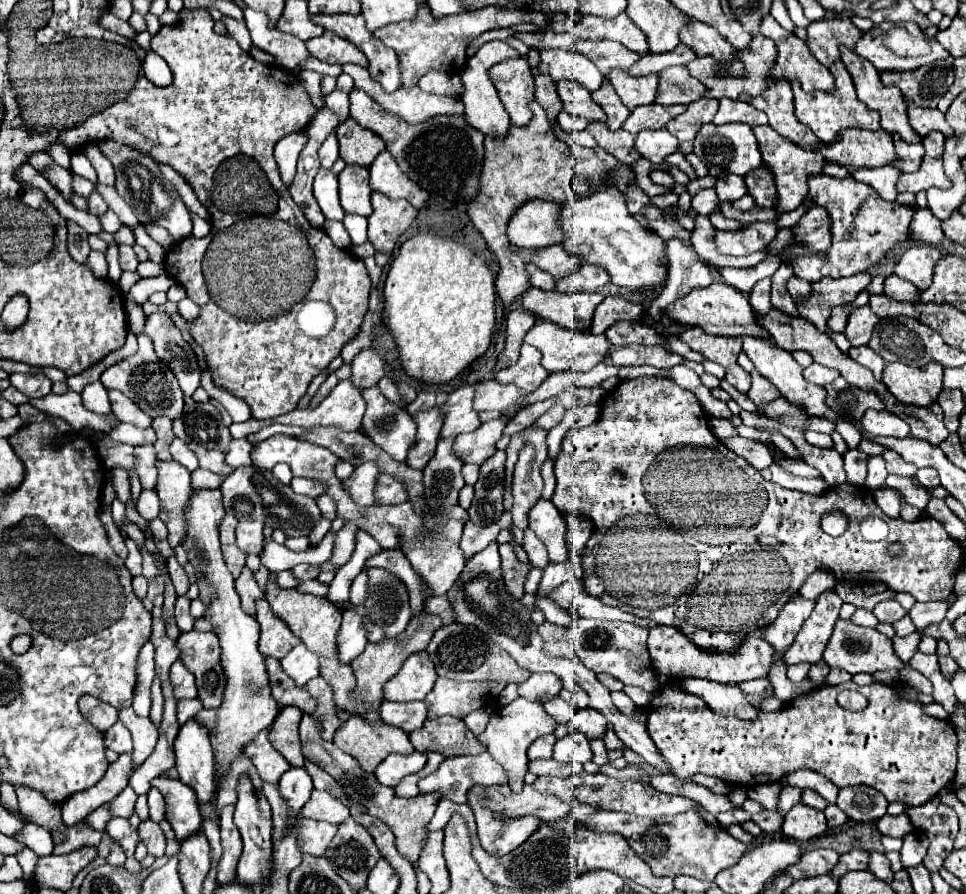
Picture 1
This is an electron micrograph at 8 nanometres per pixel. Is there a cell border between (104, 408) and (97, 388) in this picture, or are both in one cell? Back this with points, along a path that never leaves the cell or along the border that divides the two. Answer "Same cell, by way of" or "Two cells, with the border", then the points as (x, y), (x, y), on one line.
Same cell, by way of (99, 398)

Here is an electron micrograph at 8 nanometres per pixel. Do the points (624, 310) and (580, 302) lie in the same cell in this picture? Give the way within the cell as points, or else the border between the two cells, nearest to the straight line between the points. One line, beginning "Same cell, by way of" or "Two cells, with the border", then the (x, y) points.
Two cells, with the border (590, 331), (596, 307), (598, 307), (600, 303), (604, 302), (604, 299), (606, 299), (608, 293)

